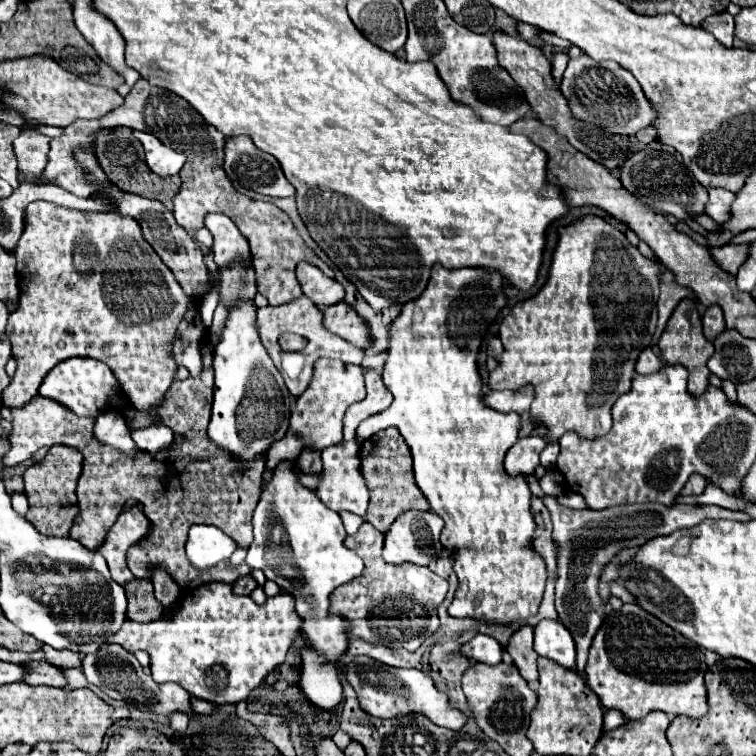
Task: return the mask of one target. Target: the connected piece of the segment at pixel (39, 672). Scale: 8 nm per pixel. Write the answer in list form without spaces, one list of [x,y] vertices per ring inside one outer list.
[[[32,661],[24,663],[24,679],[28,685],[50,685],[50,687],[66,687],[66,679],[58,667],[48,661]]]

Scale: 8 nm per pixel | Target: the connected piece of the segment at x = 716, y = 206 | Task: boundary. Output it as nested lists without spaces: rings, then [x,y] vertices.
[[[710,189],[708,191],[708,203],[706,203],[706,215],[710,215],[716,223],[726,223],[730,221],[732,213],[730,213],[730,205],[736,199],[736,193],[728,191],[728,189]]]

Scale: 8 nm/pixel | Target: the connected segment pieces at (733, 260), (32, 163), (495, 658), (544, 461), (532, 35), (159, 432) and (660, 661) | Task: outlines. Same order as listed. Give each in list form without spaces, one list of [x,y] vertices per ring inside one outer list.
[[[722,245],[722,247],[710,247],[710,255],[714,259],[714,263],[724,269],[730,275],[736,275],[738,267],[742,265],[742,261],[746,259],[748,253],[748,245]]]
[[[24,131],[14,141],[14,151],[18,157],[18,169],[24,173],[30,181],[38,181],[40,173],[44,171],[44,165],[48,163],[48,151],[50,151],[50,137]]]
[[[476,635],[462,647],[462,653],[474,661],[486,665],[498,665],[504,655],[504,647],[490,635]]]
[[[548,443],[544,450],[540,453],[540,465],[546,469],[552,468],[559,455],[560,448],[559,443]]]
[[[518,23],[518,31],[520,31],[520,35],[522,35],[526,41],[530,41],[530,39],[540,39],[542,33],[546,33],[546,31],[542,31],[542,29],[534,27],[534,25],[528,25],[528,23]]]
[[[150,425],[150,427],[130,431],[130,435],[136,441],[138,449],[142,449],[146,453],[158,453],[158,451],[166,449],[174,441],[172,433],[174,433],[172,429],[158,427],[158,425]]]
[[[624,603],[620,611],[606,615],[592,639],[586,663],[586,681],[602,705],[606,709],[620,709],[632,721],[652,709],[668,715],[688,715],[692,719],[702,717],[708,711],[704,673],[702,649],[634,603]]]

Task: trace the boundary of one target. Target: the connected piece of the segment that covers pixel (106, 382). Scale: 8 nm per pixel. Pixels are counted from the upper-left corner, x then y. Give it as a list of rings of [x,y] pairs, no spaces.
[[[72,357],[56,365],[56,369],[52,369],[52,373],[48,373],[48,377],[44,379],[44,385],[40,385],[40,395],[58,401],[78,417],[94,419],[104,411],[122,411],[122,413],[134,411],[134,405],[120,389],[120,383],[112,373],[112,369],[106,363],[88,357]]]

